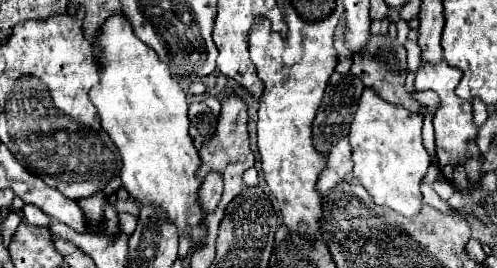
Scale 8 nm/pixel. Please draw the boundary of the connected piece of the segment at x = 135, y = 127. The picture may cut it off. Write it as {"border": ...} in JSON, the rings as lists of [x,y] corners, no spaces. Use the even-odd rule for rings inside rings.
{"border":[[[112,16],[104,22],[102,34],[94,44],[94,52],[100,64],[100,82],[94,90],[90,90],[90,98],[98,108],[102,130],[112,138],[122,156],[122,186],[126,192],[144,206],[158,206],[164,210],[166,218],[176,224],[178,236],[188,236],[192,240],[192,250],[198,250],[206,242],[206,226],[204,226],[204,208],[198,198],[198,190],[202,182],[196,178],[198,166],[202,164],[198,148],[194,146],[188,134],[188,102],[182,86],[170,76],[170,70],[164,62],[158,60],[154,50],[140,42],[124,16]]]}

